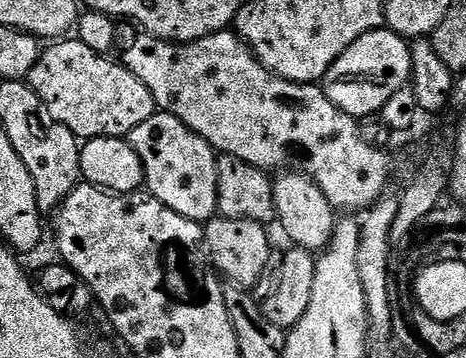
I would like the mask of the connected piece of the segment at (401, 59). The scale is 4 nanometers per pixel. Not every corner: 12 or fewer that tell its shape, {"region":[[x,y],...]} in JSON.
{"region":[[360,35],[320,82],[349,117],[381,114],[410,79],[407,38]]}

